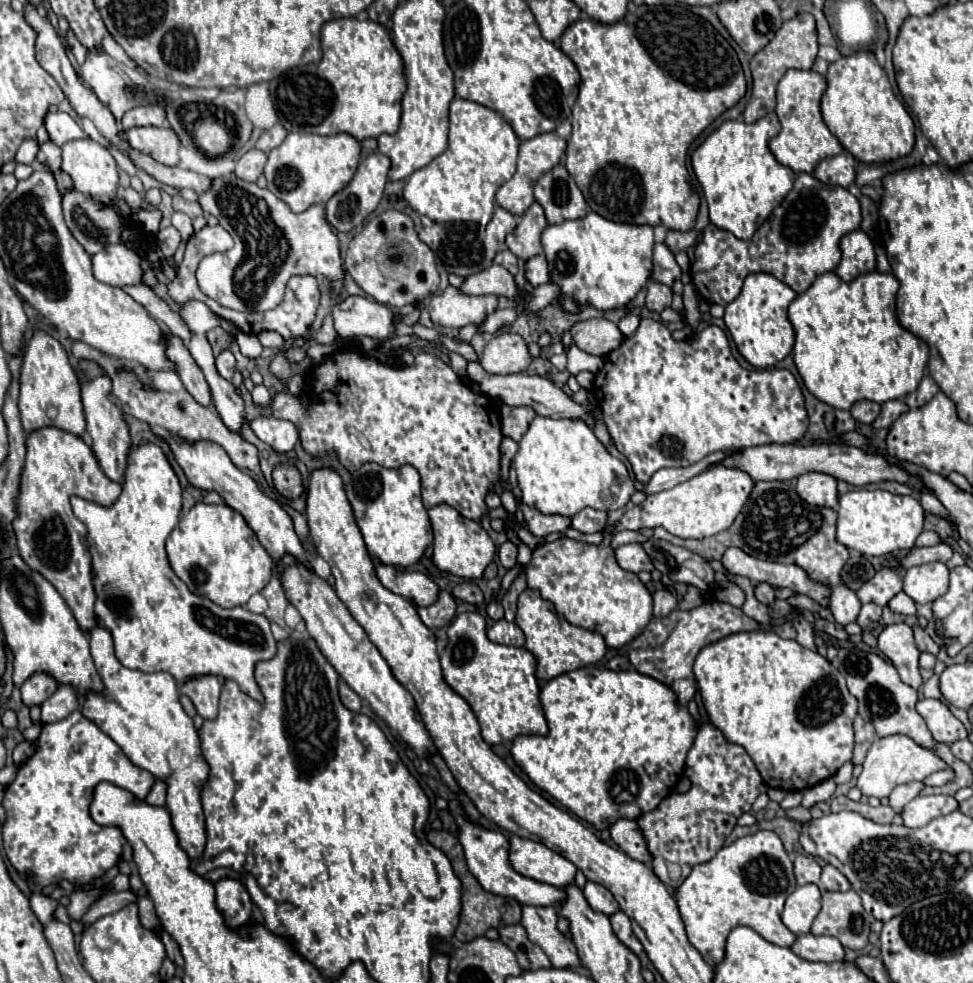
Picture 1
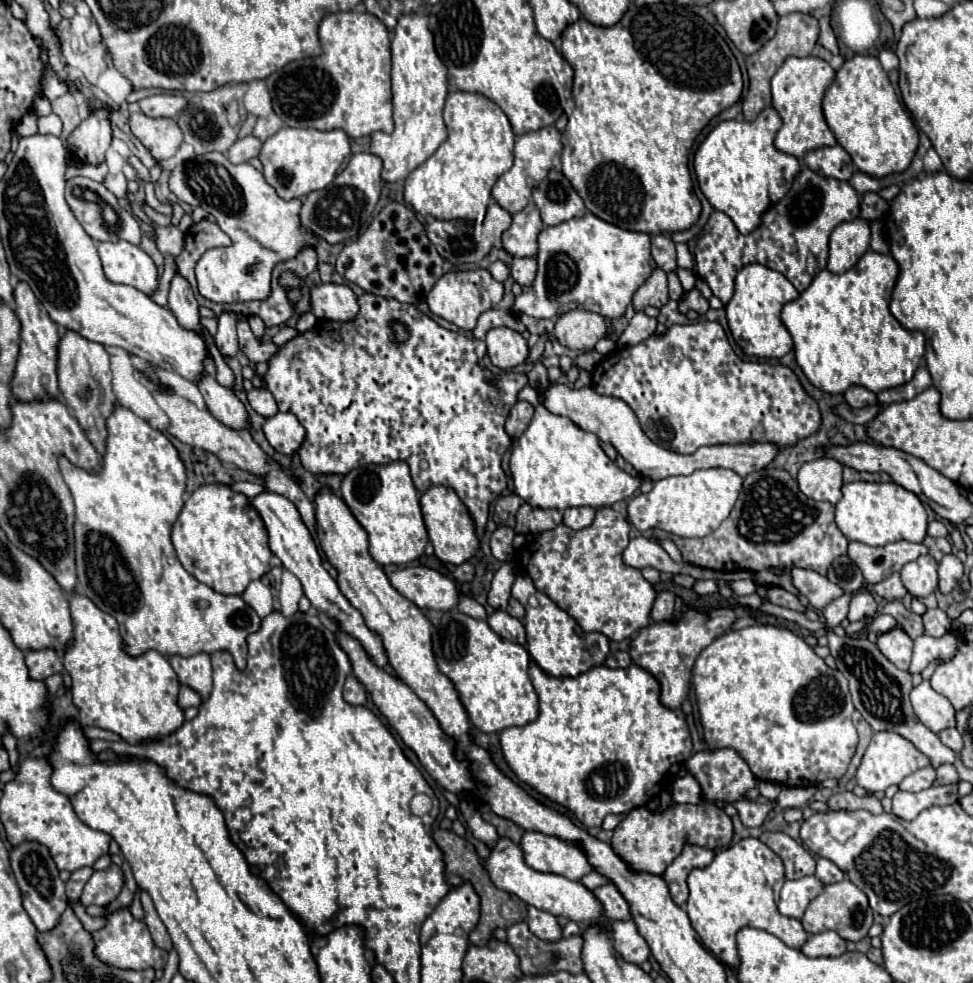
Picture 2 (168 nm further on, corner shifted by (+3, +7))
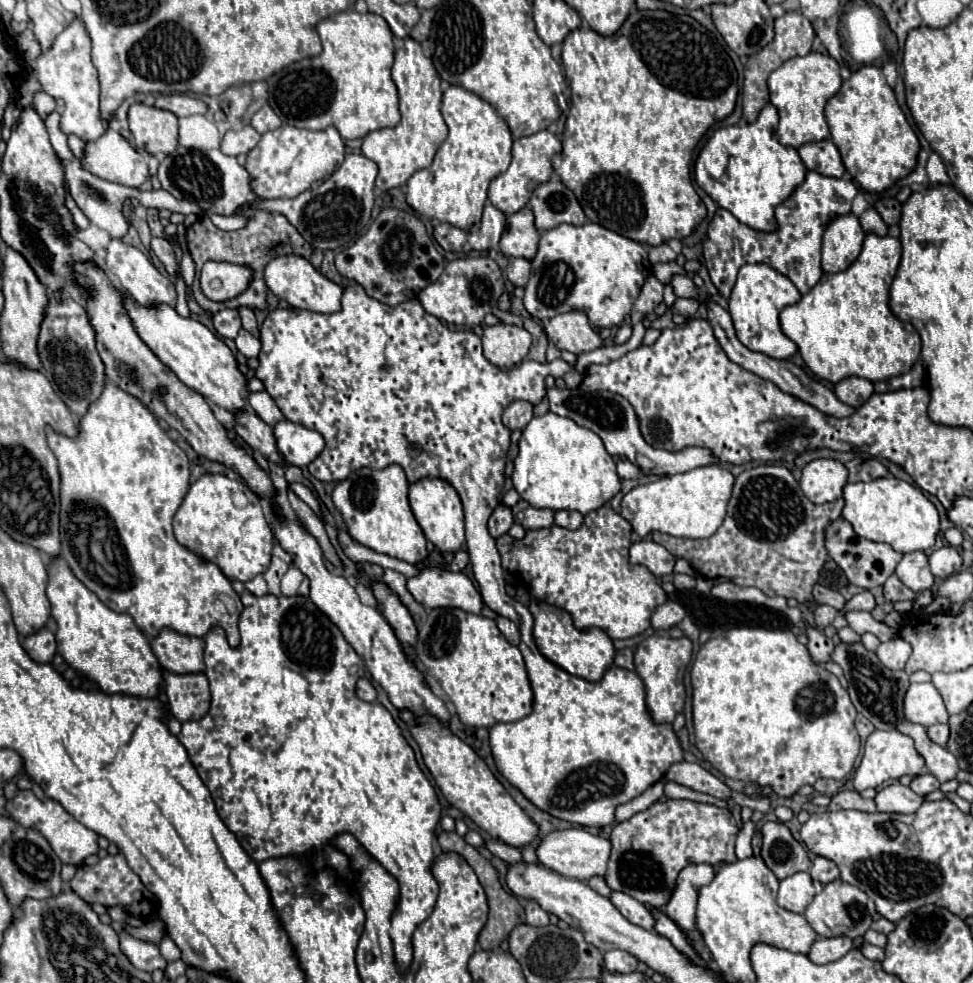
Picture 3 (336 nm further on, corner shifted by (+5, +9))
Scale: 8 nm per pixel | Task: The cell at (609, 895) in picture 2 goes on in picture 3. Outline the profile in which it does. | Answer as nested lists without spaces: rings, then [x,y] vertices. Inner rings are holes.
[[[615,891],[615,893],[611,895],[611,903],[613,903],[613,905],[621,911],[621,915],[627,917],[631,923],[641,925],[641,927],[647,929],[647,931],[653,931],[653,927],[655,927],[655,917],[651,915],[651,911],[649,911],[643,903],[635,901],[633,897],[629,897],[629,895],[625,895],[625,893],[619,893],[619,891]]]

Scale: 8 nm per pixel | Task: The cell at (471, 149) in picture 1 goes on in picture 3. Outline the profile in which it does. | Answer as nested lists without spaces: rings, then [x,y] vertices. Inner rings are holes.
[[[451,85],[443,92],[441,113],[449,135],[435,153],[433,163],[409,179],[407,203],[419,215],[467,229],[482,217],[491,179],[507,171],[512,159],[513,137],[507,123],[489,103],[463,87]]]

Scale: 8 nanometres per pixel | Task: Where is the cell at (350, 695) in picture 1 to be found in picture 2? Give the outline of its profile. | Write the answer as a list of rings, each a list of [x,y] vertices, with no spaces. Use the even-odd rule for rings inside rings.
[[[349,675],[347,681],[345,681],[345,689],[343,689],[343,699],[351,705],[365,705],[365,689],[363,685],[353,677]]]

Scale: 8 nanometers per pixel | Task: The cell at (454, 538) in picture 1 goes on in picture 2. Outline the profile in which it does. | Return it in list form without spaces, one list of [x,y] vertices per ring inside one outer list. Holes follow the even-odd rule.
[[[431,487],[421,495],[421,509],[423,509],[423,519],[429,531],[429,541],[435,547],[435,557],[441,559],[443,563],[453,563],[461,565],[469,561],[471,557],[477,555],[481,541],[477,537],[475,521],[471,519],[469,509],[461,503],[457,493],[449,487]]]

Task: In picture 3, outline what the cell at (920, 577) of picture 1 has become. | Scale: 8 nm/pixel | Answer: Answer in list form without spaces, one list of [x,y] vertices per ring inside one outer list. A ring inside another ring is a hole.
[[[915,551],[915,553],[905,553],[903,559],[899,561],[895,575],[899,575],[901,583],[907,585],[911,591],[925,591],[931,589],[935,579],[929,571],[929,563],[927,563],[927,555],[923,551]]]

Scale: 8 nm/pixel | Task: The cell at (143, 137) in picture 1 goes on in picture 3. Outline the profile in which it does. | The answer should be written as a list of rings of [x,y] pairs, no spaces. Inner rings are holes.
[[[133,103],[129,107],[129,129],[137,145],[151,155],[169,155],[177,149],[177,115]]]

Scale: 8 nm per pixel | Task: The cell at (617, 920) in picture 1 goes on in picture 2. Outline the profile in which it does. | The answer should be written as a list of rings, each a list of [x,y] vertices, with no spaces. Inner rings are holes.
[[[621,919],[613,921],[611,923],[611,939],[613,939],[613,947],[629,963],[641,965],[649,957],[649,945],[637,933],[637,927],[631,919],[629,921],[621,921]]]

